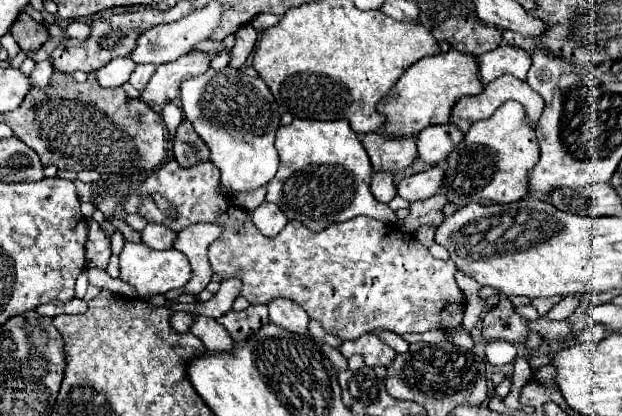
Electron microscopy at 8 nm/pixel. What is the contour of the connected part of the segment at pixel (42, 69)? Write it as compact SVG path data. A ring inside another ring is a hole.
M50 59L36 63L36 67L34 67L32 75L30 75L30 79L32 79L32 85L46 87L46 85L48 85L48 81L50 81L50 77L52 77L52 73L54 73L54 67L52 67Z

